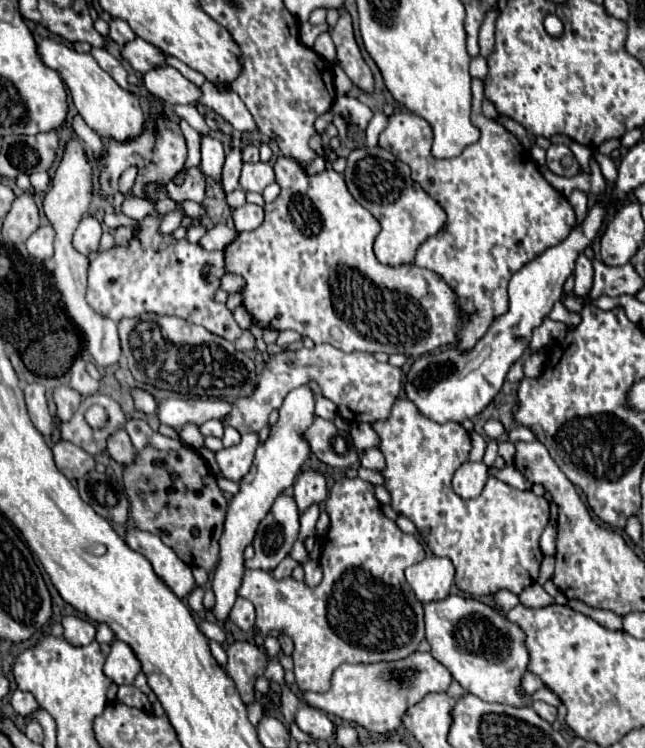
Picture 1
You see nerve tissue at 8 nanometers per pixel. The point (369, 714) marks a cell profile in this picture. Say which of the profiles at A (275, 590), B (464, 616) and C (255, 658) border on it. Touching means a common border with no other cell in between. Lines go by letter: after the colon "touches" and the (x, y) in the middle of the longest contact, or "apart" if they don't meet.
A: touches (356, 663)
B: touches (442, 665)
C: apart

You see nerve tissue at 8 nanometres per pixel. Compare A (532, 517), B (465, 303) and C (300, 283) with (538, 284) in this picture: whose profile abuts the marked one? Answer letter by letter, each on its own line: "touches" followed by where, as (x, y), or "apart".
A: touches (424, 414)
B: touches (507, 290)
C: touches (434, 351)

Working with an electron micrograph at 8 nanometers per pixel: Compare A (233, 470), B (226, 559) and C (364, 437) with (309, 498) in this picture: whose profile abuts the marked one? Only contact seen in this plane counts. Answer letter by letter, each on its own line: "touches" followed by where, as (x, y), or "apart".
A: apart
B: touches (296, 477)
C: apart

